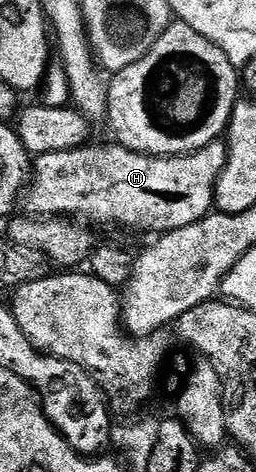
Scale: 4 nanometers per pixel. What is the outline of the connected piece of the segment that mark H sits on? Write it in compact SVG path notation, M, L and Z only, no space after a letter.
M222 141L211 142L191 154L174 156L138 154L118 144L91 145L84 144L77 150L40 154L34 159L21 198L22 205L27 205L28 215L66 216L72 220L86 220L88 223L116 222L131 230L152 230L152 235L158 236L168 230L185 228L212 213L215 206L215 182L227 162L227 148Z

